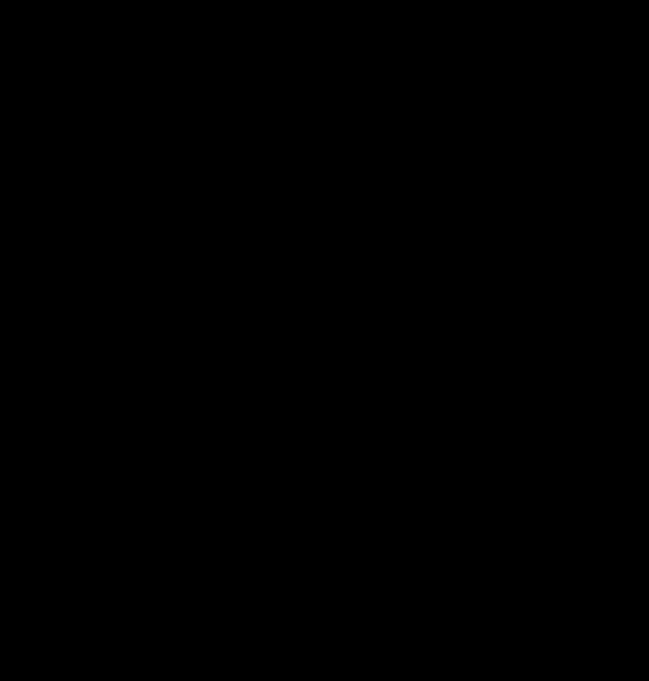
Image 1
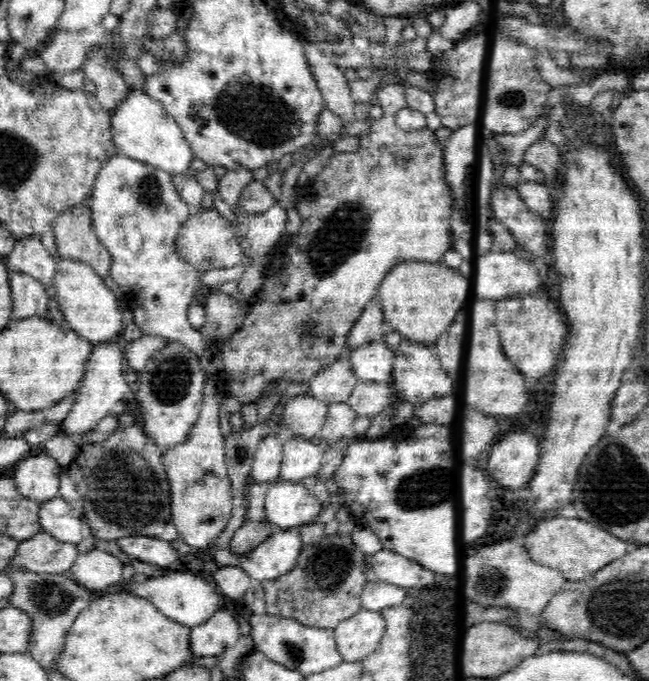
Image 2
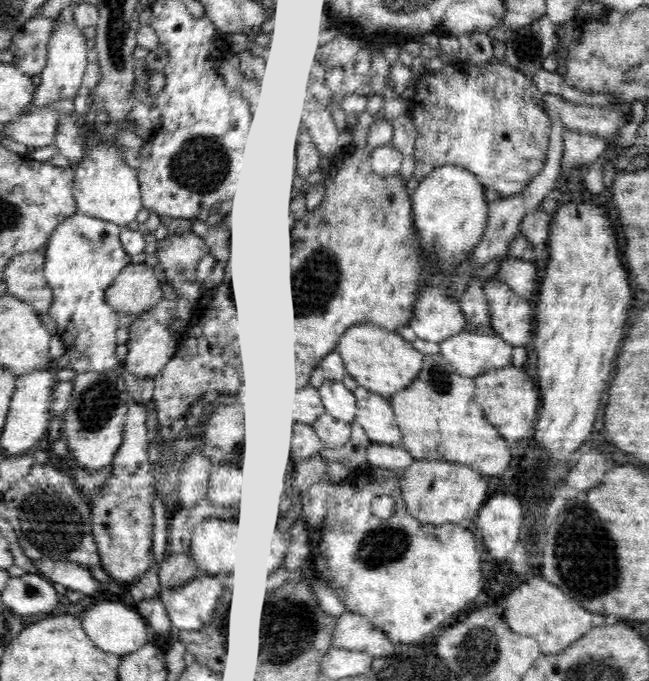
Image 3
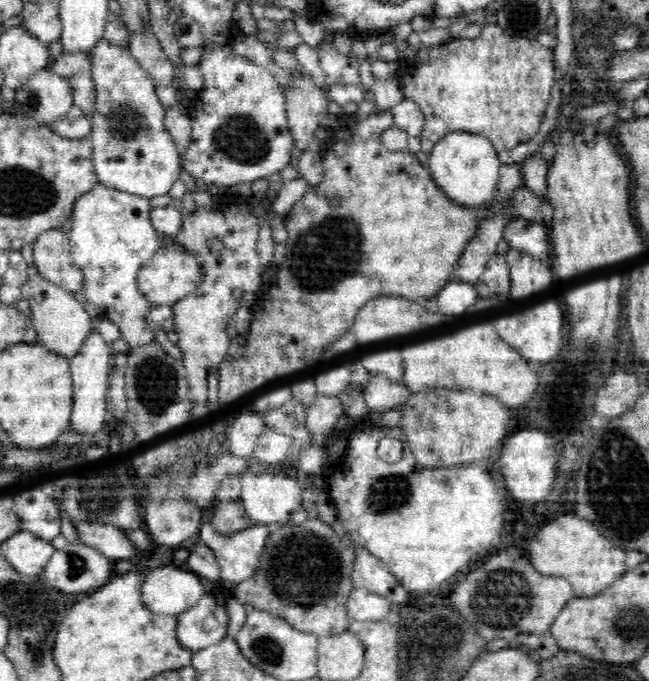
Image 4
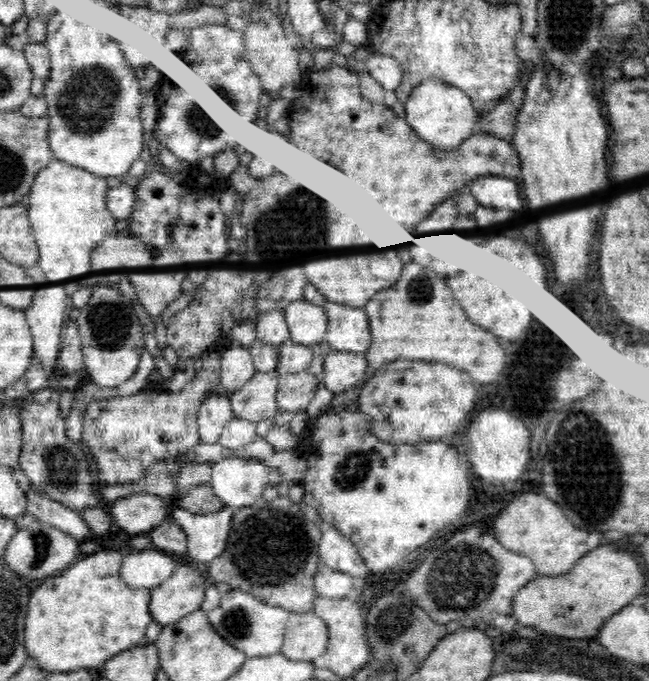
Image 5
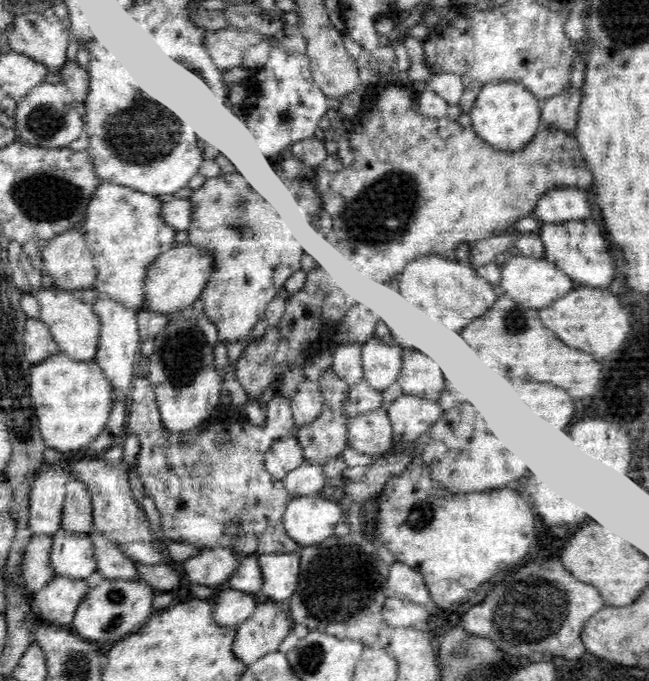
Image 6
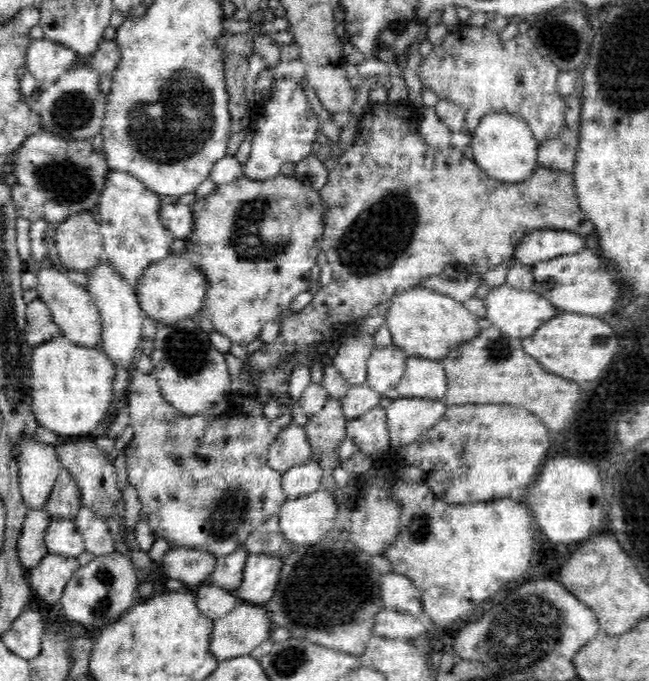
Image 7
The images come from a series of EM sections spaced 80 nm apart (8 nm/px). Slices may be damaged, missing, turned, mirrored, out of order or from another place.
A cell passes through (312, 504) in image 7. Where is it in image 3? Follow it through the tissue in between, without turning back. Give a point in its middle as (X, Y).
(218, 546)

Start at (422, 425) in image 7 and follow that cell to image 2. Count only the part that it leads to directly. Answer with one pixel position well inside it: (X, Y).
(444, 411)

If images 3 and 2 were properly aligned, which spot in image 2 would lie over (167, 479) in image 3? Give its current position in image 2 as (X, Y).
(241, 452)

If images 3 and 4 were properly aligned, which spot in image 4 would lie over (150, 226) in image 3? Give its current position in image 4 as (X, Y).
(190, 203)

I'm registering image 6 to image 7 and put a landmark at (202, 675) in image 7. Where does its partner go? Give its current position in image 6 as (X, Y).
(233, 674)

